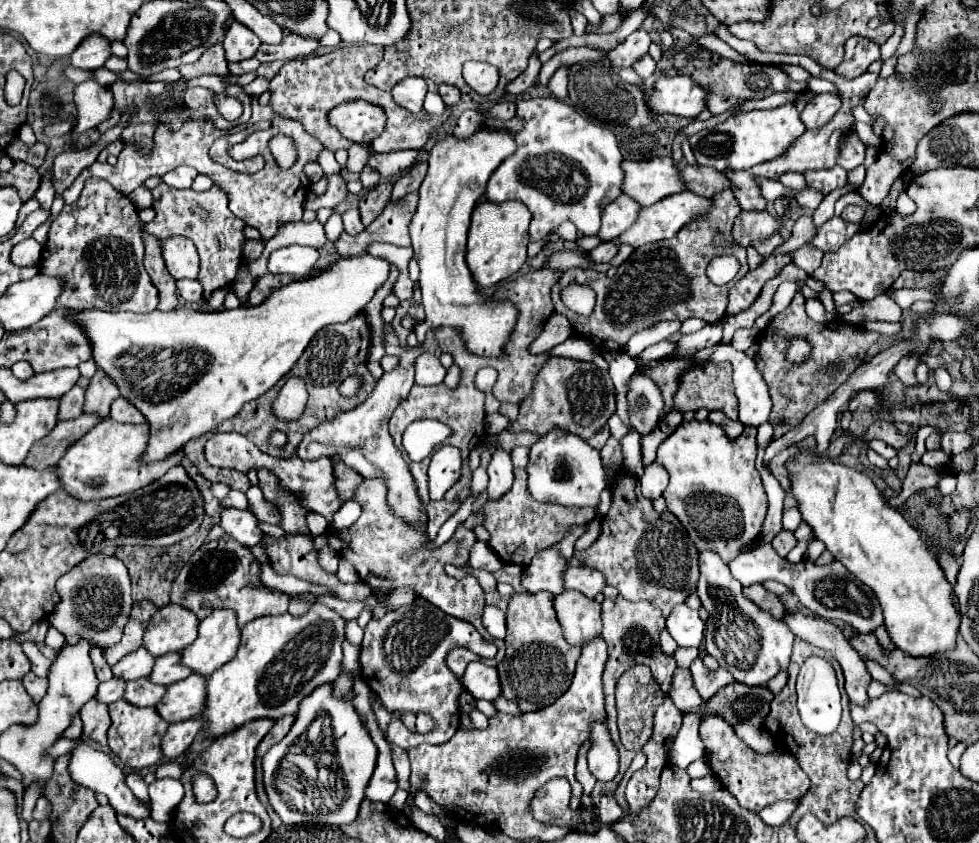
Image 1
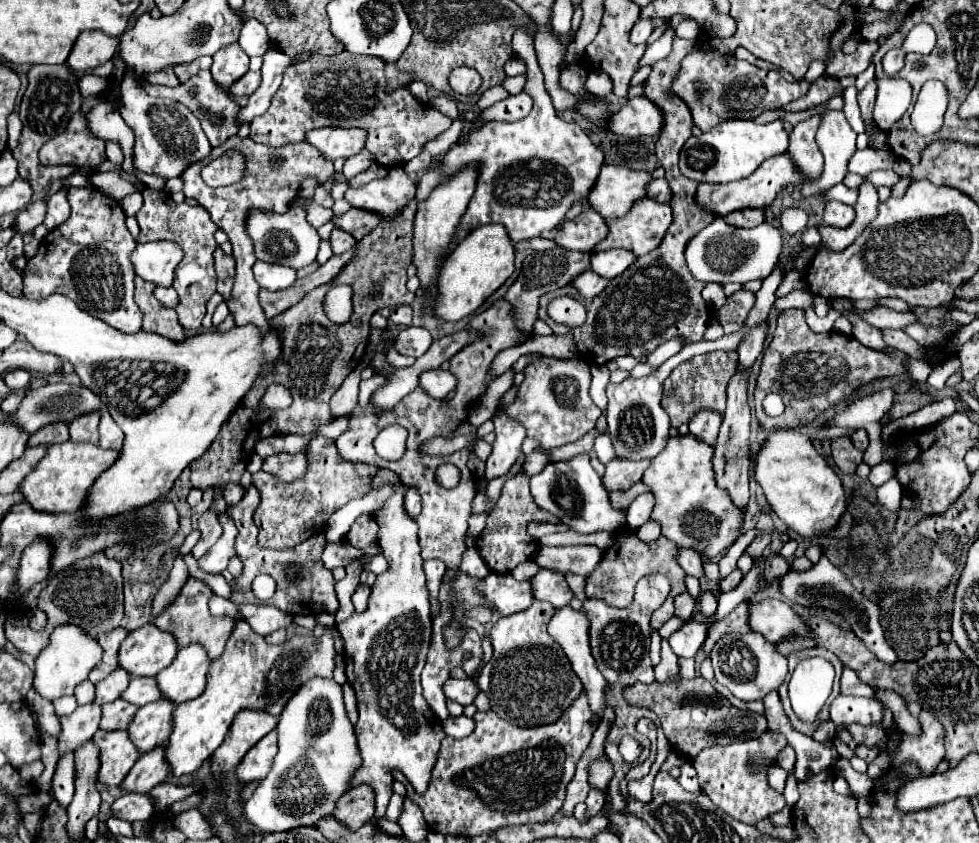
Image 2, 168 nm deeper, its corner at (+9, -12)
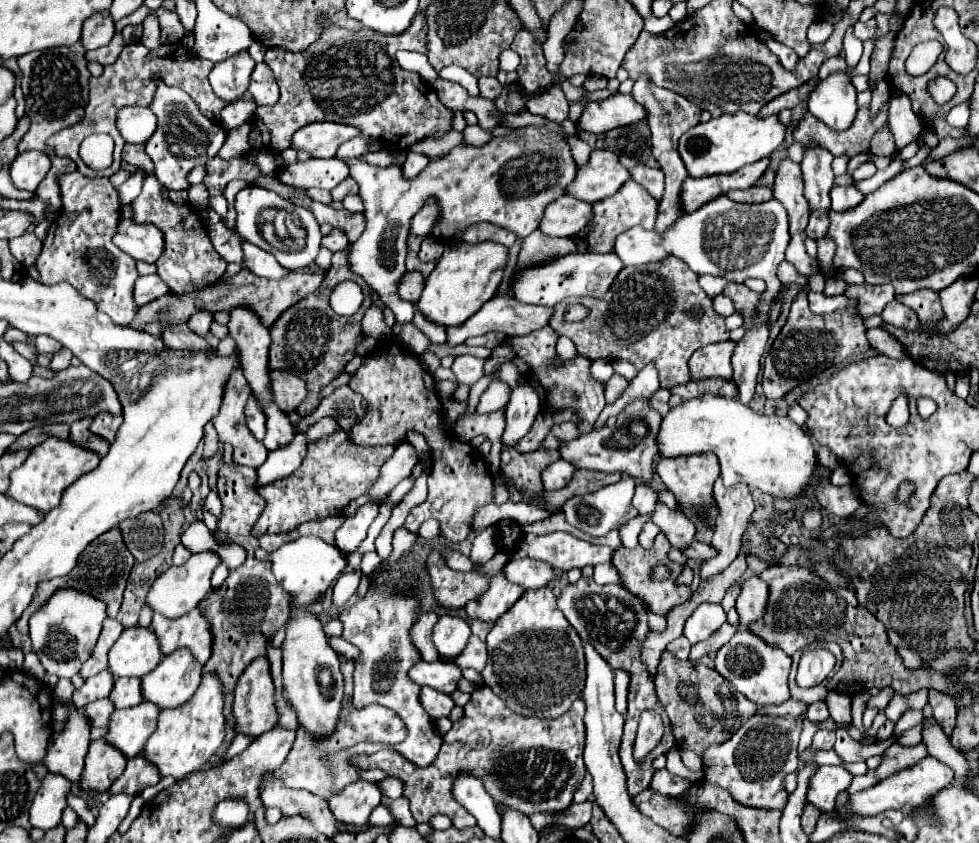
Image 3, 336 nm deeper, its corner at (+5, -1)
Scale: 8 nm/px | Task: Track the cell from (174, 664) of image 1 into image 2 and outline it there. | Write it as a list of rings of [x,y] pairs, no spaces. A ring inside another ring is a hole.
[[[132,678],[128,688],[122,692],[122,700],[130,702],[134,706],[144,706],[158,698],[162,698],[162,694],[158,692],[154,678]]]

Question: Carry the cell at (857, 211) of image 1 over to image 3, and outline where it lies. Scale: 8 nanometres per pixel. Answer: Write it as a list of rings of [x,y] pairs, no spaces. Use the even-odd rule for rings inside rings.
[[[850,185],[850,187],[834,187],[830,191],[830,197],[832,197],[832,209],[834,211],[846,211],[850,207],[856,207],[864,199],[864,195],[854,185]]]

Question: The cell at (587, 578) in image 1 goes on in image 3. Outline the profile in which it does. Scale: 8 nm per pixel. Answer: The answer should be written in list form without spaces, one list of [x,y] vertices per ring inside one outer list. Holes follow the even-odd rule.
[[[528,557],[508,561],[504,573],[512,583],[522,585],[524,589],[542,589],[556,579],[554,569],[550,569],[550,565],[546,565],[544,561],[530,561]]]

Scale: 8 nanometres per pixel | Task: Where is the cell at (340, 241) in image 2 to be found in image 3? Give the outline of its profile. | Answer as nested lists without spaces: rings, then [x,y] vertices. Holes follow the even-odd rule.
[[[336,227],[336,229],[332,229],[332,231],[322,239],[322,245],[334,253],[334,251],[346,249],[346,245],[348,245],[348,237],[346,237],[346,233],[342,233],[342,229]]]

